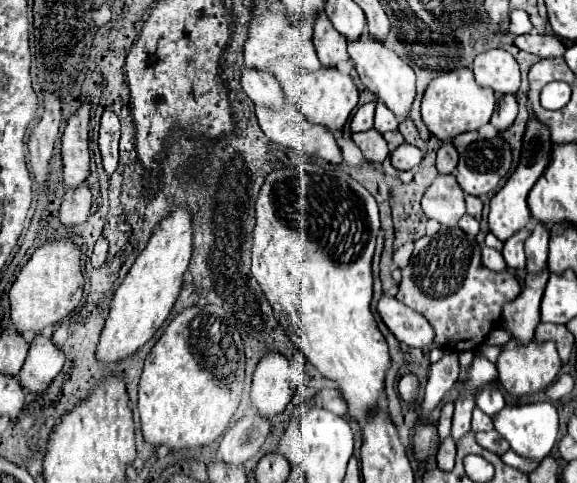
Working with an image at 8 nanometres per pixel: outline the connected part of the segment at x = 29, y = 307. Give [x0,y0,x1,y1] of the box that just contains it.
[10,239,84,339]

